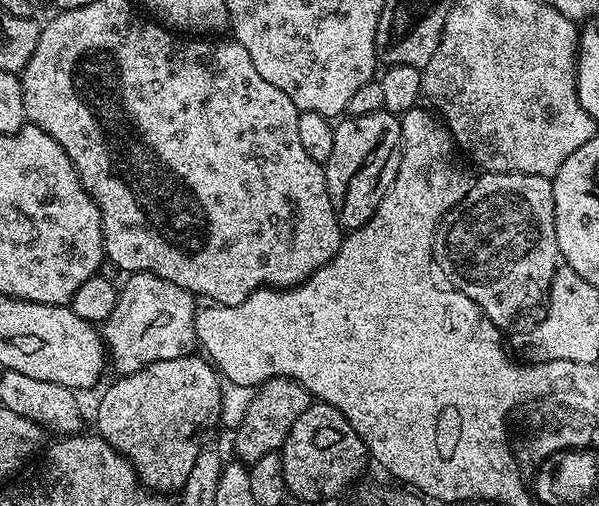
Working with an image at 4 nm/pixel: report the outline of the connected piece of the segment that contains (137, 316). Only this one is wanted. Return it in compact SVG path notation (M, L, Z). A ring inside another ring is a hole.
M131 273L124 280L125 286L123 284L120 286L115 311L111 311L109 320L103 325L103 340L107 346L108 356L111 358L112 368L114 365L118 369L116 371L118 374L128 375L151 363L190 356L199 345L197 340L199 305L196 305L198 302L194 294L163 279L158 273Z

